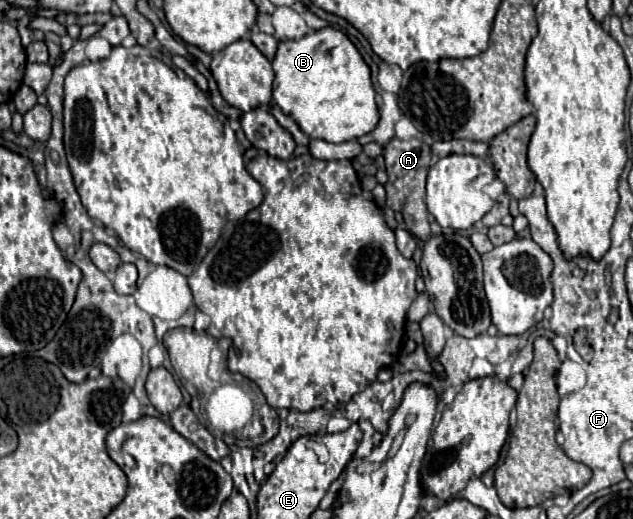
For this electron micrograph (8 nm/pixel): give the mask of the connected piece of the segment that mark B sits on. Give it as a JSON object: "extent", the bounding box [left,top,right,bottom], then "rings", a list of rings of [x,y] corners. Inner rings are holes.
{"extent":[273,26,379,142],"rings":[[[331,26],[311,30],[299,40],[279,42],[273,58],[273,98],[309,138],[347,142],[369,134],[379,122],[371,70],[353,42]]]}

